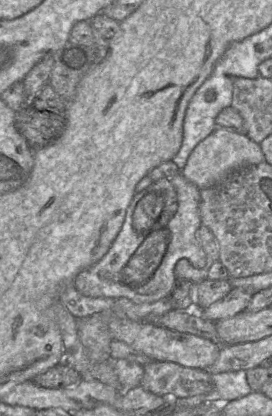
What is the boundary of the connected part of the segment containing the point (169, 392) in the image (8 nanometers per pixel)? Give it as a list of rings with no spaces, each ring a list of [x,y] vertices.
[[[150,361],[143,368],[140,386],[167,399],[208,394],[214,387],[211,374],[205,369],[185,367],[169,361]]]

